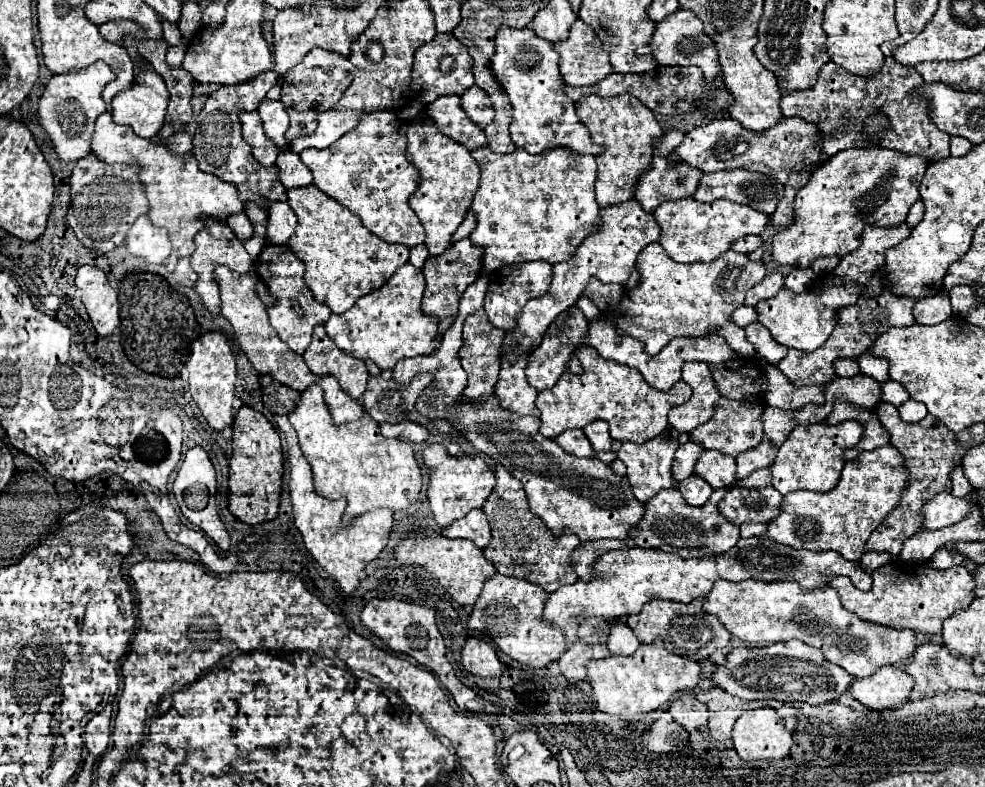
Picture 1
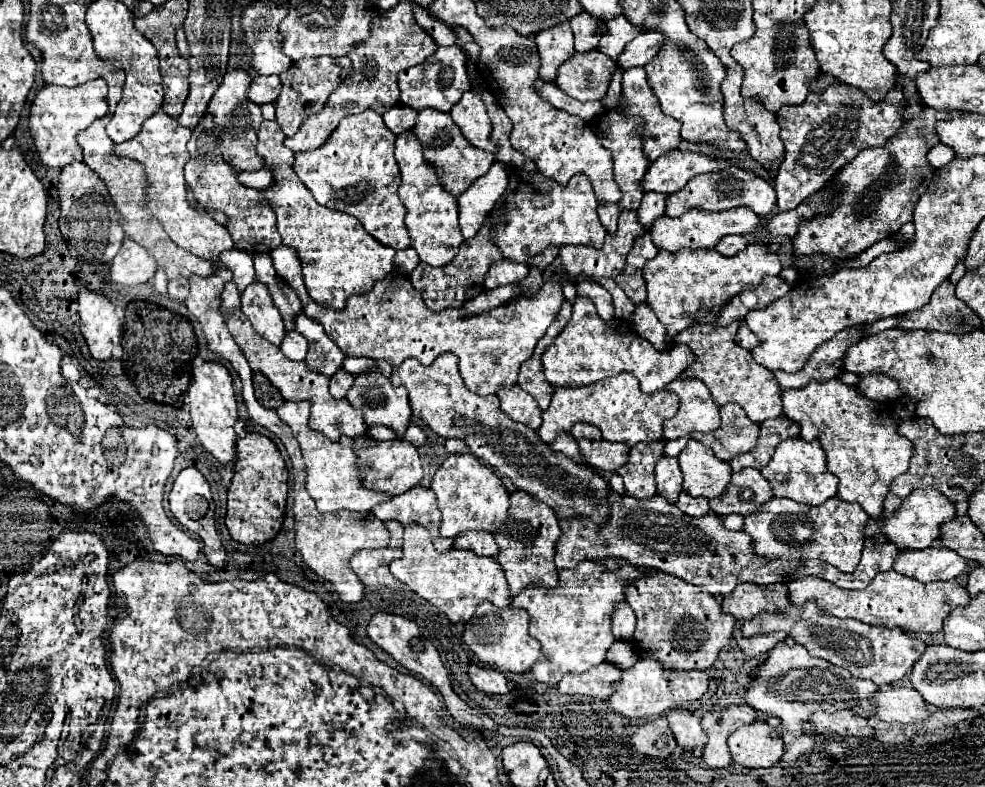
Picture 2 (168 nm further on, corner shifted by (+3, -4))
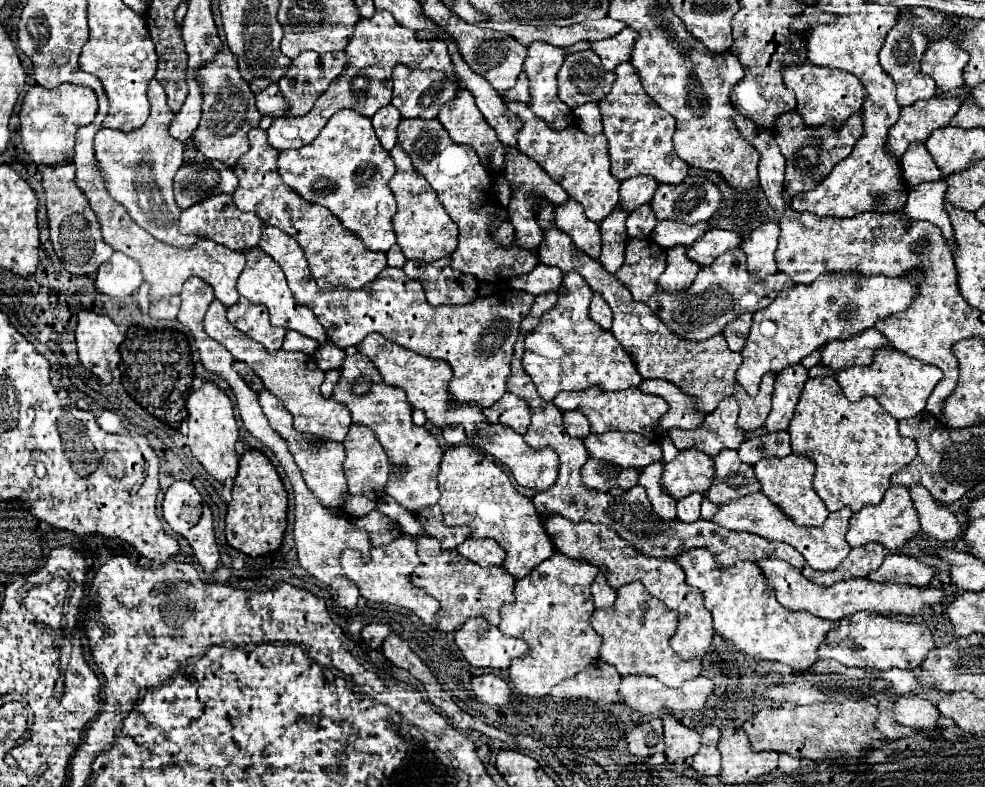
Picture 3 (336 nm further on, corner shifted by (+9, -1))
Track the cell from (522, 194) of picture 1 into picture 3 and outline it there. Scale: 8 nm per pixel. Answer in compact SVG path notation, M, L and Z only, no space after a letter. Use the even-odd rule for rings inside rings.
M569 200L569 204L563 204L555 208L555 224L559 230L569 234L579 250L589 254L591 258L599 258L601 252L601 232L597 228L597 222L589 220L581 208L581 204Z

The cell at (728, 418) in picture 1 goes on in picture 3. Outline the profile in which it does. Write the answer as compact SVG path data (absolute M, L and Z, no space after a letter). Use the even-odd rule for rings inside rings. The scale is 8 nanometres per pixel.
M727 396L707 418L701 428L695 430L669 430L669 438L679 450L695 448L707 456L717 456L725 448L737 450L745 438L745 432L737 428L739 406L733 396Z

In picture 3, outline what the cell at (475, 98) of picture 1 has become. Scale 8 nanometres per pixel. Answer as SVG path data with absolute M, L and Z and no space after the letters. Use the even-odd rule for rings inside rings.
M457 90L455 98L449 102L449 104L443 104L439 114L437 114L437 120L441 122L441 126L449 132L451 140L457 142L457 144L467 144L471 146L481 164L489 170L489 172L503 172L505 170L505 148L503 144L497 140L495 136L495 130L483 120L479 108L475 106L475 100L473 100L473 94L469 90Z

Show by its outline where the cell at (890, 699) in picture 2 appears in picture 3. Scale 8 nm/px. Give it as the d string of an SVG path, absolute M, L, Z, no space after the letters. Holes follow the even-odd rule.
M901 696L895 700L895 720L915 730L933 730L941 718L935 704L919 696Z

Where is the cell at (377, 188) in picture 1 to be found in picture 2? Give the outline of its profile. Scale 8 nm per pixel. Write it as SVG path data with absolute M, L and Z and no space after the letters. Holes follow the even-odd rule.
M363 111L359 115L349 115L341 119L323 147L295 153L293 171L313 193L317 203L357 217L371 237L399 251L411 247L411 241L403 223L405 207L397 197L401 175L393 155L395 139L397 135L385 127L379 113Z

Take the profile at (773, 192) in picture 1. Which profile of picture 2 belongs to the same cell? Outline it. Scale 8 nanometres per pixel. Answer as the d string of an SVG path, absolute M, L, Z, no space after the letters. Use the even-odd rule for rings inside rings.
M729 167L727 171L705 173L705 175L693 177L681 191L667 197L667 211L665 213L671 217L679 217L687 209L693 209L693 207L705 209L705 211L723 211L723 209L733 209L733 207L743 205L743 207L753 209L759 217L767 217L767 215L771 215L775 203L777 203L775 189L769 181L765 181L763 177L757 177L755 173L745 171L741 167Z

